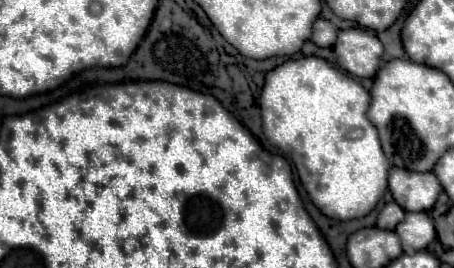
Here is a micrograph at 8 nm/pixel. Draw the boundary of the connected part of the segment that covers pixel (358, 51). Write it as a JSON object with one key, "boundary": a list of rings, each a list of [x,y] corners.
{"boundary":[[[362,28],[340,30],[334,46],[338,66],[358,78],[374,78],[380,68],[382,52],[384,48],[376,34]]]}

